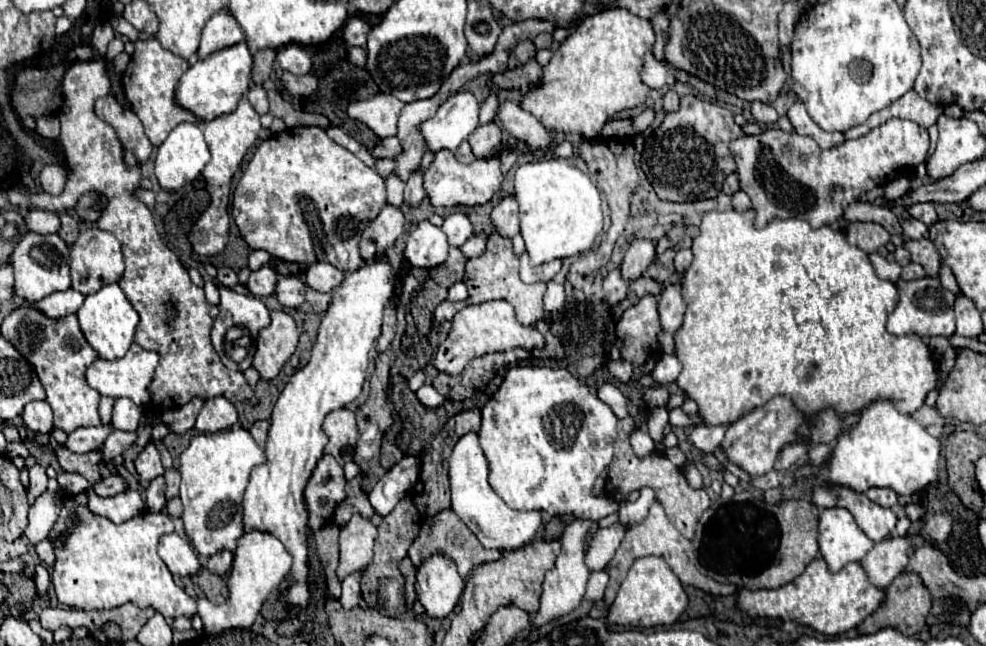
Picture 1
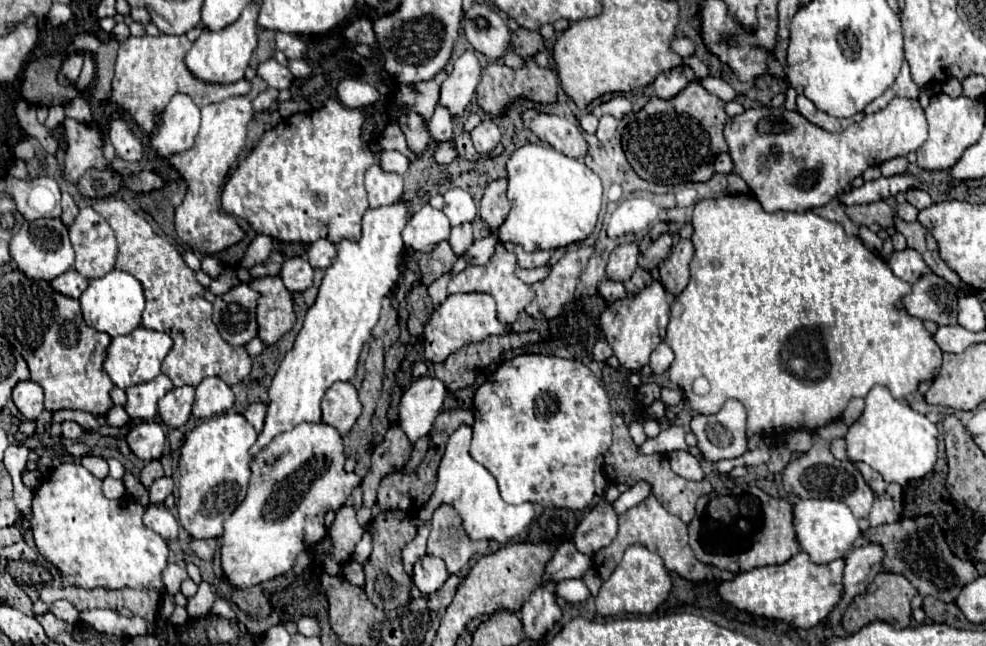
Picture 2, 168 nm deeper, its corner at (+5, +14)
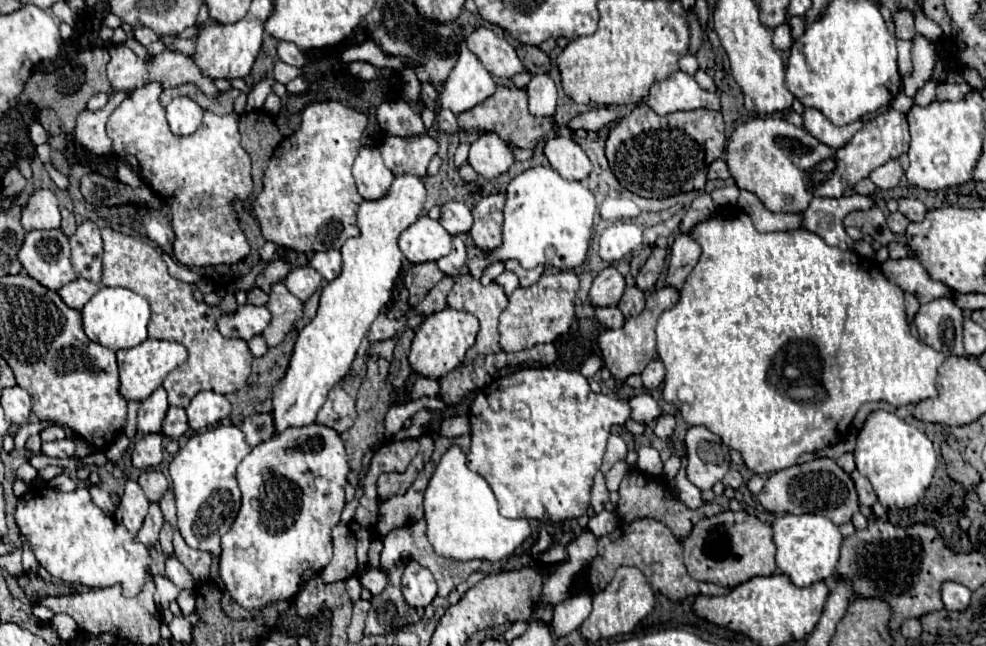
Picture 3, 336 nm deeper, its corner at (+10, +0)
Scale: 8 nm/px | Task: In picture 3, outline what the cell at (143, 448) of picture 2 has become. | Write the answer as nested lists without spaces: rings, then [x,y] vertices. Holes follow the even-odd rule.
[[[144,434],[132,448],[132,464],[138,470],[154,468],[162,462],[162,434]]]

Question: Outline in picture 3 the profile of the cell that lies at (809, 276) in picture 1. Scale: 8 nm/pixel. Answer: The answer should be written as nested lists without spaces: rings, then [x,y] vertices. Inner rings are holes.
[[[726,210],[708,218],[706,222],[696,224],[692,228],[692,238],[702,246],[702,256],[686,278],[680,290],[678,304],[660,316],[656,326],[656,348],[660,360],[666,366],[662,398],[668,404],[674,404],[690,426],[706,426],[710,432],[718,434],[728,448],[738,450],[744,464],[752,472],[772,474],[796,464],[796,460],[804,452],[834,446],[846,436],[852,418],[866,402],[888,402],[898,408],[906,404],[918,404],[926,398],[936,398],[936,368],[944,362],[944,354],[936,352],[934,348],[922,344],[918,338],[912,336],[904,310],[904,292],[884,278],[876,262],[866,260],[854,252],[844,252],[840,248],[828,246],[820,236],[804,228],[786,232],[758,232],[752,224],[752,218],[740,210]],[[682,386],[694,392],[692,402],[678,400],[678,390]]]

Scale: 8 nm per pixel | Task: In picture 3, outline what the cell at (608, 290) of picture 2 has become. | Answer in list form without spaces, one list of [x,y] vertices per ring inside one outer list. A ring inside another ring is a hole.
[[[616,306],[596,308],[596,318],[606,328],[620,328],[624,324],[624,316],[622,316],[622,312]]]

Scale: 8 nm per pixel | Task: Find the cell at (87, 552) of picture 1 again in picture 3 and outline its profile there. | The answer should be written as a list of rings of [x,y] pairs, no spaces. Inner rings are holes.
[[[46,486],[30,488],[16,500],[14,518],[40,566],[64,582],[78,582],[90,588],[122,584],[126,596],[136,596],[150,578],[148,566],[152,558],[148,556],[148,548],[134,542],[132,534],[122,524],[104,514],[92,502],[86,488],[76,488],[72,492]]]

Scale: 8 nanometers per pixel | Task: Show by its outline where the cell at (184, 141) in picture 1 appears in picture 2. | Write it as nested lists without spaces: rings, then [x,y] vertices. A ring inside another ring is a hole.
[[[175,94],[163,112],[159,128],[149,136],[161,158],[193,148],[199,132],[199,108],[185,94]]]

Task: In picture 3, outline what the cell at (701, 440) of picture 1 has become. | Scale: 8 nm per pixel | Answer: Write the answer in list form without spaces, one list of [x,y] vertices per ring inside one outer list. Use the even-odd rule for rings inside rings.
[[[620,460],[620,462],[616,462],[608,472],[606,472],[606,484],[608,484],[608,490],[618,490],[618,486],[620,486],[620,480],[622,480],[622,476],[628,472],[628,466]]]

